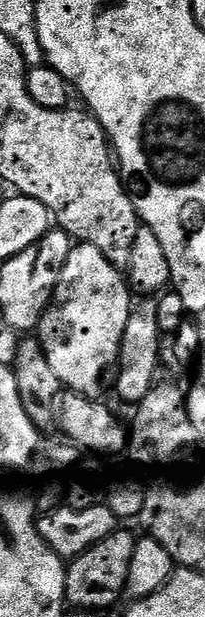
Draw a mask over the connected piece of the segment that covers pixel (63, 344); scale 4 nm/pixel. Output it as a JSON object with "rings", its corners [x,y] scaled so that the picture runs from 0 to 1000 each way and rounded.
{"rings":[[[351,397],[337,421],[317,421],[268,462],[268,478],[180,530],[220,577],[239,577],[259,603],[278,603],[322,630],[410,642],[488,637],[502,611],[537,608],[580,585],[590,551],[644,501],[649,478],[585,433],[551,429],[473,402]]]}

